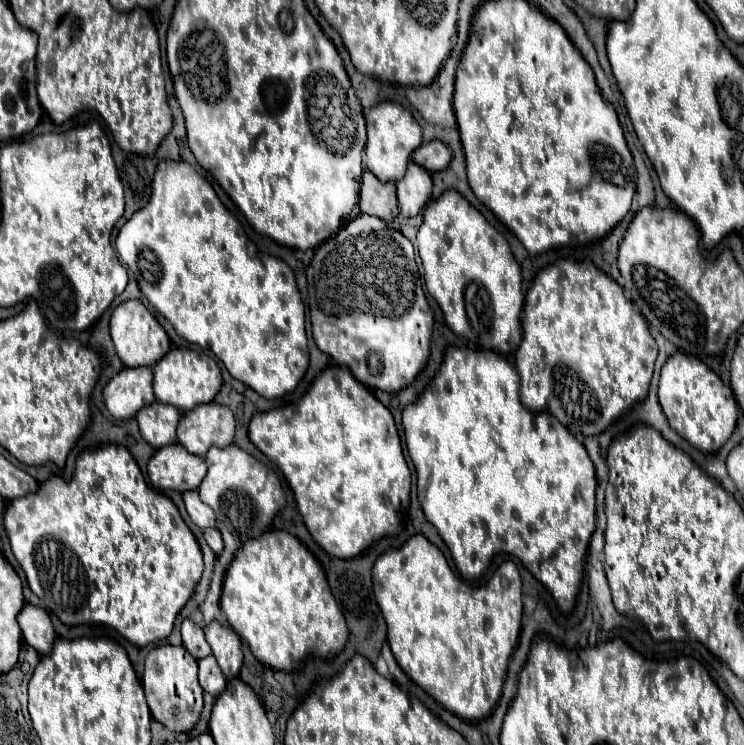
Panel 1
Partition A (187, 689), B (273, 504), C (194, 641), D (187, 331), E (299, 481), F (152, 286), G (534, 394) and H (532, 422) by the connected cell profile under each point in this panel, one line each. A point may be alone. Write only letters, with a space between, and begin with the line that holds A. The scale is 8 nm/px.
A
B
C
D F
E
G
H

